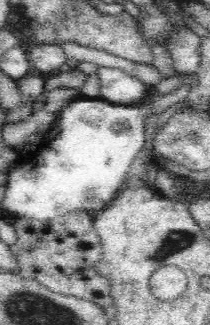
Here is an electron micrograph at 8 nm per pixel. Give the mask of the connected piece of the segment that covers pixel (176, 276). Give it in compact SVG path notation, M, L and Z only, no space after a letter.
M161 267L159 271L155 271L149 279L149 287L151 293L161 299L161 301L173 301L179 299L179 295L185 293L187 289L187 277L183 275L183 271L179 271L179 267Z

